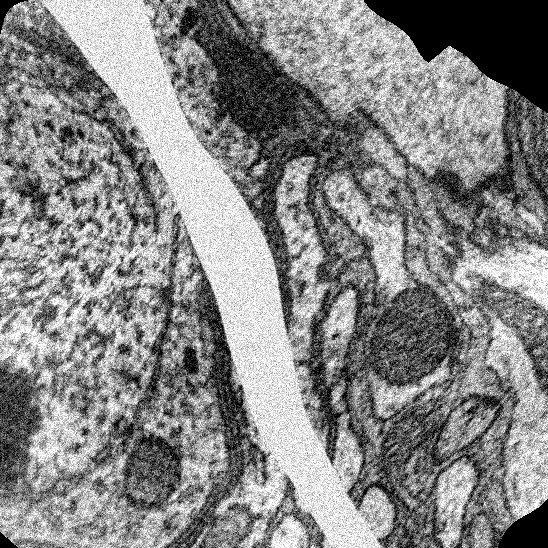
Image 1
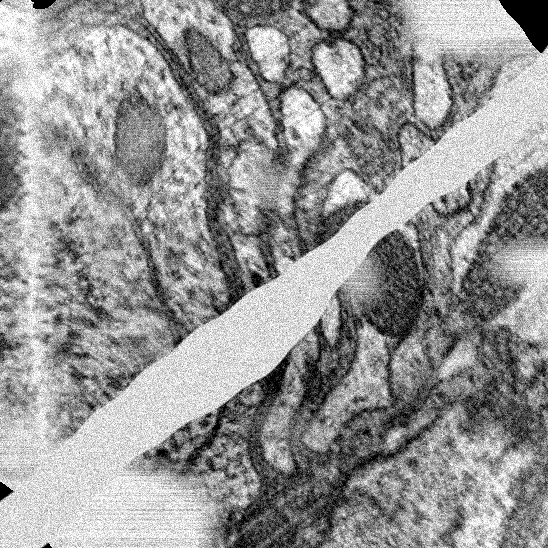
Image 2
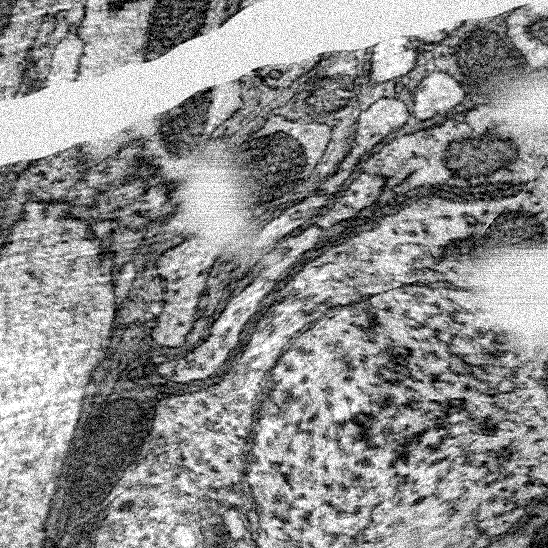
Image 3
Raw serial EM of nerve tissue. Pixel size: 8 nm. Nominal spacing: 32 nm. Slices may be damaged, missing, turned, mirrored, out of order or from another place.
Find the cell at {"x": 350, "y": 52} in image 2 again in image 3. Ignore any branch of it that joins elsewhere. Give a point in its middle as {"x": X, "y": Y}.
{"x": 392, "y": 54}

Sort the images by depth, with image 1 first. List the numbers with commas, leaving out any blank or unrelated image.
1, 3, 2

